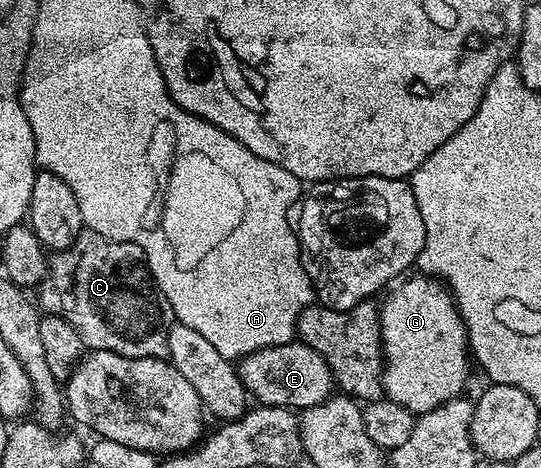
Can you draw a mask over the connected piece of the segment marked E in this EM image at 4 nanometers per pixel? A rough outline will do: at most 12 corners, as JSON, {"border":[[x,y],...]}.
{"border":[[302,342],[238,361],[248,393],[269,408],[331,399],[331,371]]}

